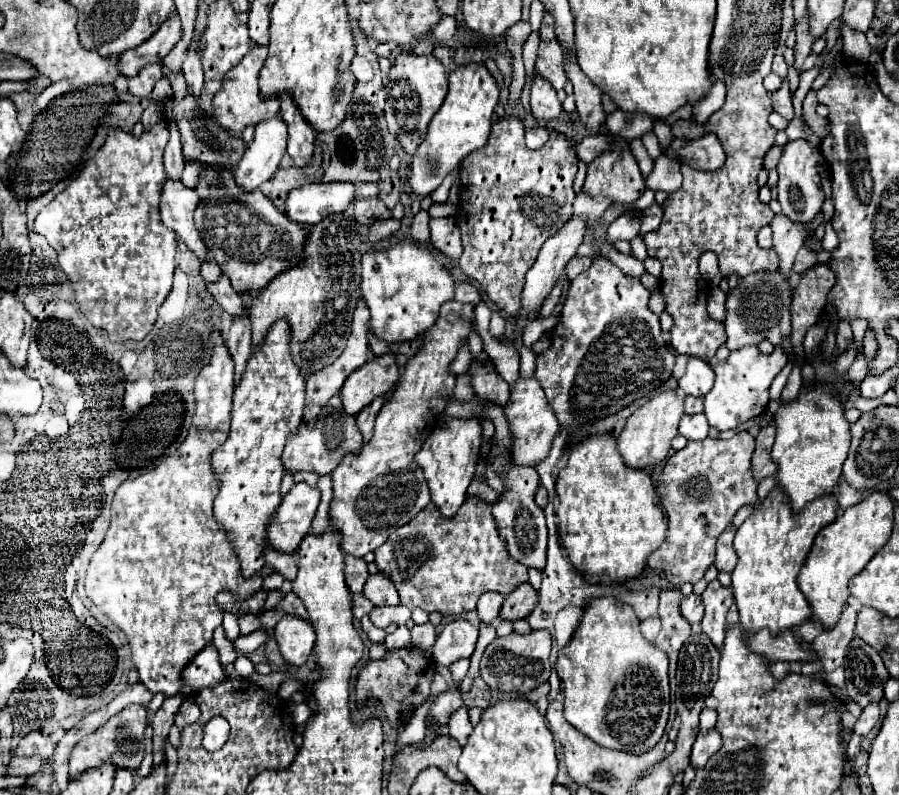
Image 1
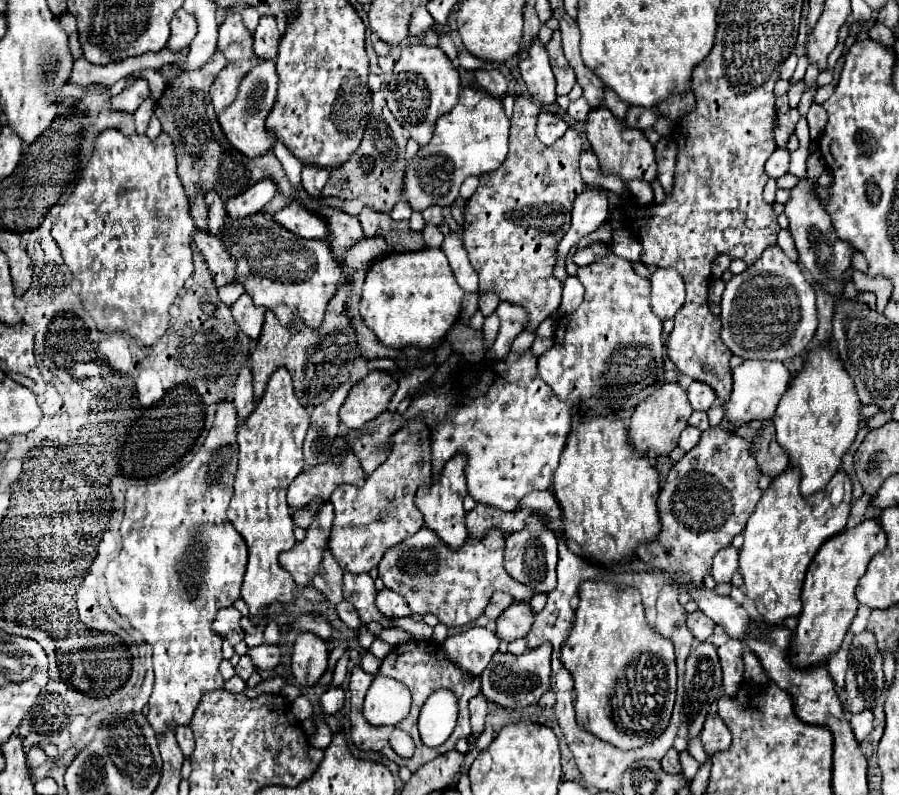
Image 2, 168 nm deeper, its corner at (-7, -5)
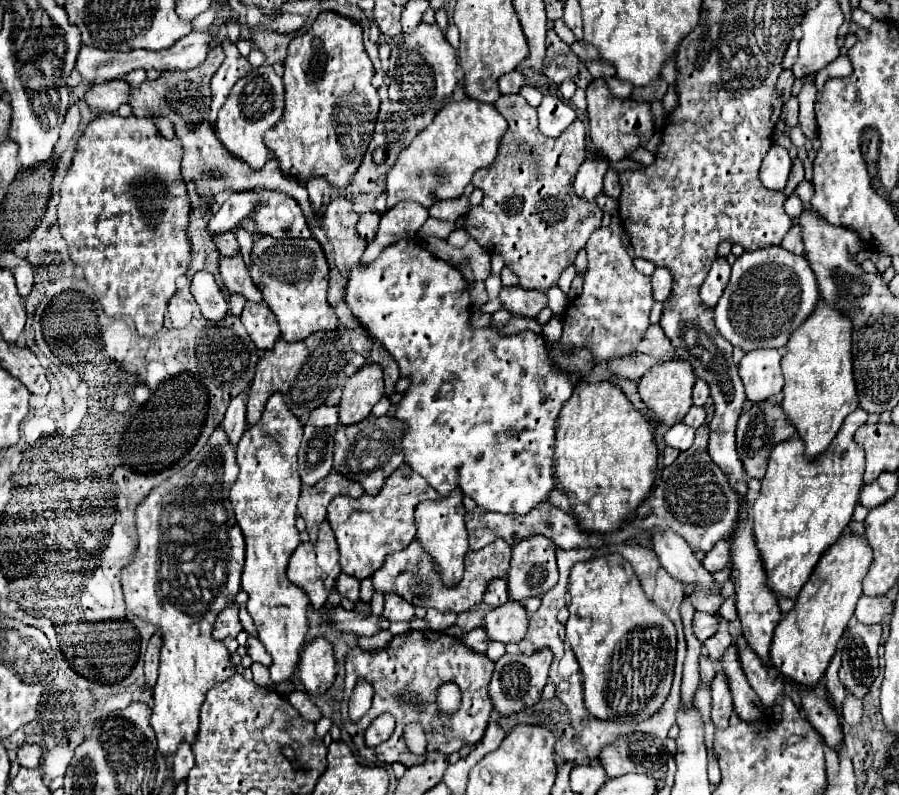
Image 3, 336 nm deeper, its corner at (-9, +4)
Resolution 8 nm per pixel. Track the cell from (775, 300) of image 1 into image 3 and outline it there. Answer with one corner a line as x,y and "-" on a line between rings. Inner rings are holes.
767,246
755,252
743,252
733,264
731,280
715,306
715,326
723,338
727,338
733,346
739,346
745,352
757,348
785,348
789,336
813,314
819,302
819,288
811,266
807,264
805,256
797,256
783,246

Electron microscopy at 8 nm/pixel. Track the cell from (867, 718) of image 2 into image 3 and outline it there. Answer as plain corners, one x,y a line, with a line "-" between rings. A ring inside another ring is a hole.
849,694
847,700
845,700
843,706
841,706
841,716
843,716
843,720
845,720
849,726
859,724
861,718
863,718
863,702

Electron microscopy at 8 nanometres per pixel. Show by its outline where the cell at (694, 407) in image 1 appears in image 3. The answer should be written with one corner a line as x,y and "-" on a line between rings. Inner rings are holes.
693,406
693,408
687,412
687,416
685,416
683,422
689,424
689,426
693,426
693,428
703,426
703,424
705,424
705,408
703,408
703,406

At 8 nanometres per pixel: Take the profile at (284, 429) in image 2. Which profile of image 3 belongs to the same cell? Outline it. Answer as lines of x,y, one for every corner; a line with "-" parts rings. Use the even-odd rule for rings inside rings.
281,392
273,394
271,400
267,400
261,420
249,426
237,444
237,464
241,472
231,486
233,512
247,544
241,588
249,594
247,610
257,626
259,640
273,658
273,664
269,666
273,684
292,679
309,626
309,598
305,590
301,586
295,586
285,574
291,552
301,544
299,530
295,528
297,500
301,490
297,466
301,436
301,420
289,410

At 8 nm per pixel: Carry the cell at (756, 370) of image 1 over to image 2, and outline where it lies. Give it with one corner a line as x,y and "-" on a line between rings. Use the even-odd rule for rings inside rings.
743,361
739,367
733,369
733,393
731,399
723,405
725,417
735,425
741,427
743,423
755,419
771,419
781,395
789,385
791,373
781,361

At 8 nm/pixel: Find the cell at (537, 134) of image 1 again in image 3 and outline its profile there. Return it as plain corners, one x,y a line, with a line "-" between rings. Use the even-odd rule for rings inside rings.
551,94
543,96
537,114
539,114
539,130
551,138
557,138
577,118
575,110
567,102

